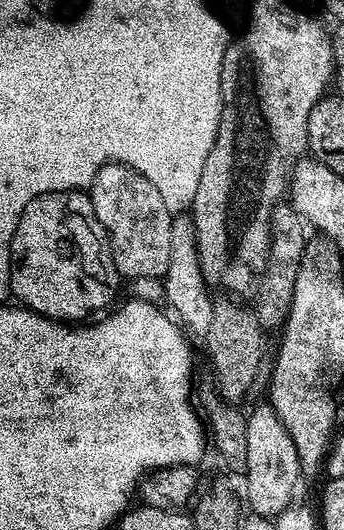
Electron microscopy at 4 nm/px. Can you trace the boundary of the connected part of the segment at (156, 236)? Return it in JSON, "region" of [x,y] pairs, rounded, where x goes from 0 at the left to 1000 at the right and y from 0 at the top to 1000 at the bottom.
{"region":[[[302,309],[253,357],[279,411],[317,451],[320,479],[352,525],[468,525],[497,494],[497,426],[503,408],[462,358],[416,328],[363,309]]]}

